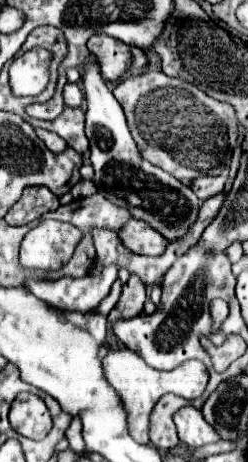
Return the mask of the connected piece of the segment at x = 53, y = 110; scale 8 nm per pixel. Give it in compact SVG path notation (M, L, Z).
M63 76L57 82L55 96L49 102L45 102L45 104L31 104L31 106L27 106L27 114L33 116L33 118L41 118L41 120L55 120L63 112L63 108L65 108L65 104L63 104L63 88L65 88L65 84L67 84L67 78Z

